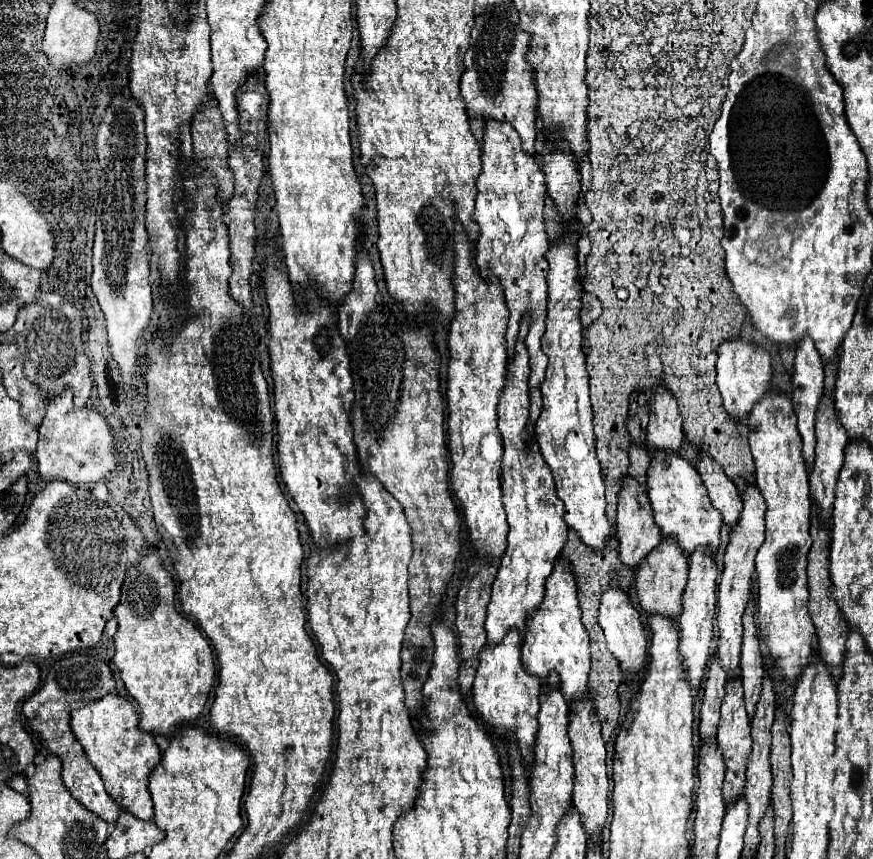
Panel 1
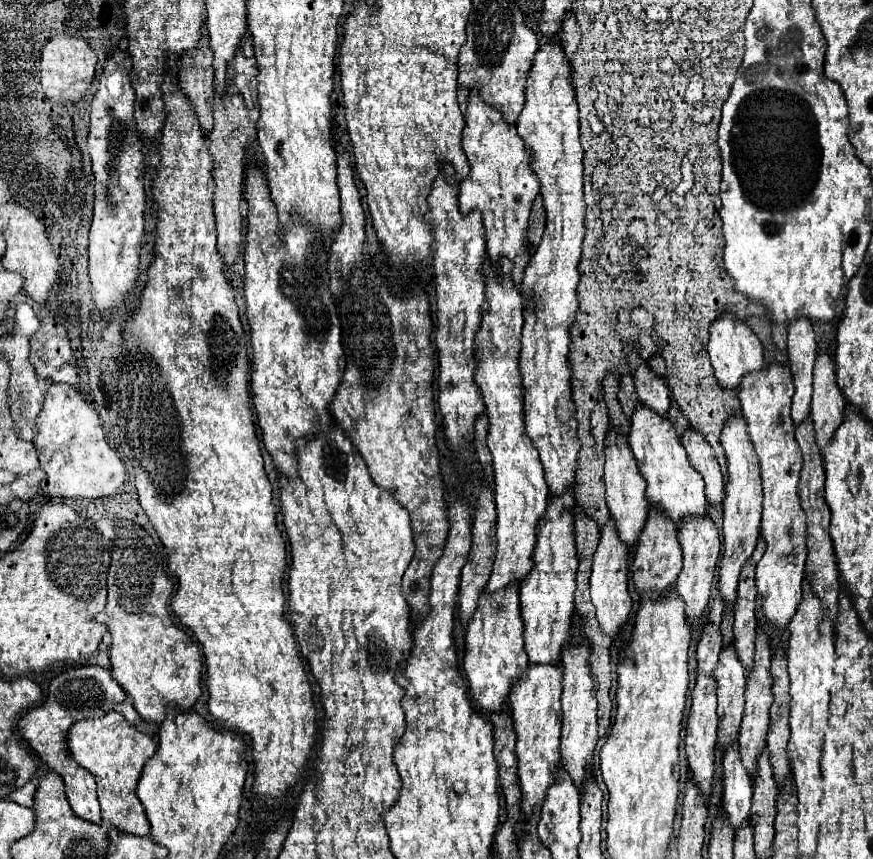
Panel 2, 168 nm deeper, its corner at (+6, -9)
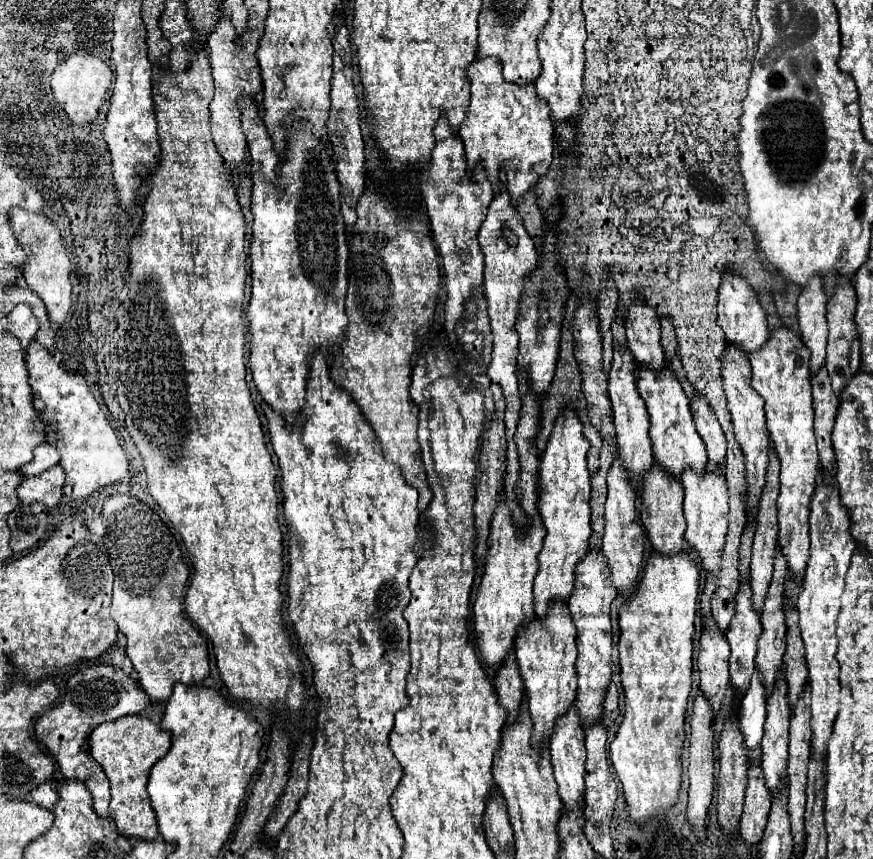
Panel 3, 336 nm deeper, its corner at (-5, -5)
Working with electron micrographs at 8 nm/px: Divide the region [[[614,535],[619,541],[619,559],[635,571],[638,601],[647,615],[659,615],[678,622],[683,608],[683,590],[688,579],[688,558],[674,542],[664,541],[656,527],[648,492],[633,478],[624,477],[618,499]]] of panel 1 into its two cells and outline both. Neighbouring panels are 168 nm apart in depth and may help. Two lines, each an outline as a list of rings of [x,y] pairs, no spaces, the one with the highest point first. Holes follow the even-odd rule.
[[[629,476],[624,477],[616,515],[614,535],[619,541],[619,559],[625,567],[635,571],[648,558],[649,553],[661,544],[662,538],[653,518],[648,492],[643,491],[641,485]]]
[[[661,540],[635,570],[638,601],[647,615],[659,615],[671,622],[678,622],[683,608],[683,590],[688,579],[688,558],[674,542]]]

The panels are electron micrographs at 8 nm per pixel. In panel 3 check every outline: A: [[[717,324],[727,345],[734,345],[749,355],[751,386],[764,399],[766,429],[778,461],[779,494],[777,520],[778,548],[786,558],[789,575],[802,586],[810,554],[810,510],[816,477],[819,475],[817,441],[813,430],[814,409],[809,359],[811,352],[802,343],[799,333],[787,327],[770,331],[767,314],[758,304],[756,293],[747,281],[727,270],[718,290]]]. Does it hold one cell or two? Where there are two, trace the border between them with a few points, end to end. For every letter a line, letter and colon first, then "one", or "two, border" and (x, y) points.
A: two, border (771, 331), (763, 345), (756, 351), (751, 351), (748, 354)

